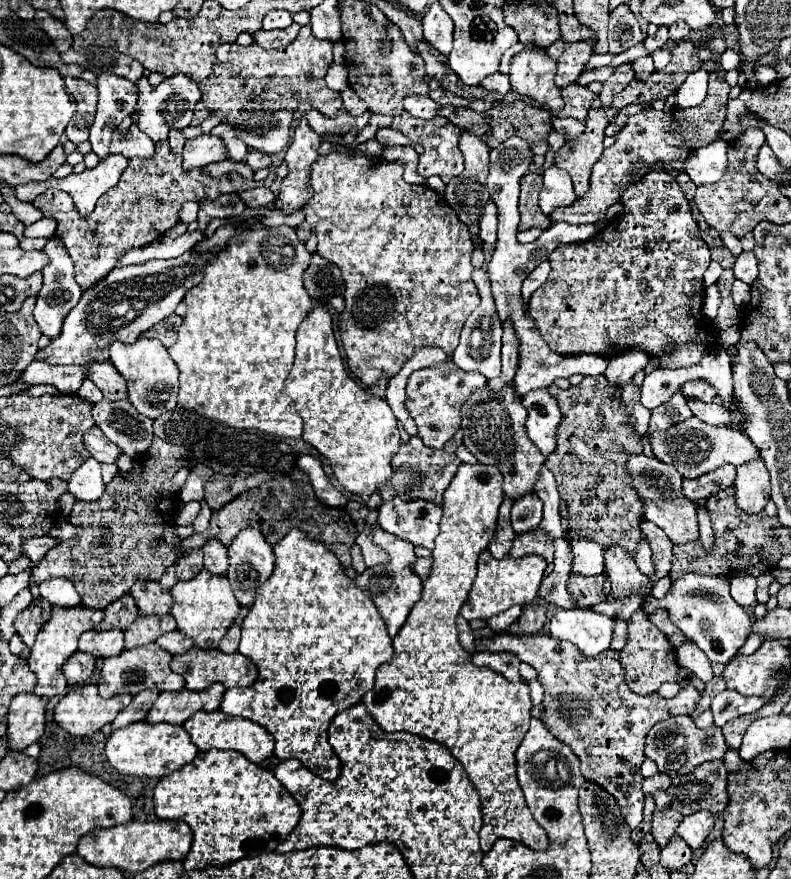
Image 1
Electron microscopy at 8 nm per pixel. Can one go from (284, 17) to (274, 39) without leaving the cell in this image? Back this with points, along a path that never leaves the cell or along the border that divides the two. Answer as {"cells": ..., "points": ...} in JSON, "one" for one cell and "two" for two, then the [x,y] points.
{"cells":"two","points":[[262,29],[268,31],[284,30],[285,28],[289,28],[289,26],[291,26],[291,24],[294,23]]}

